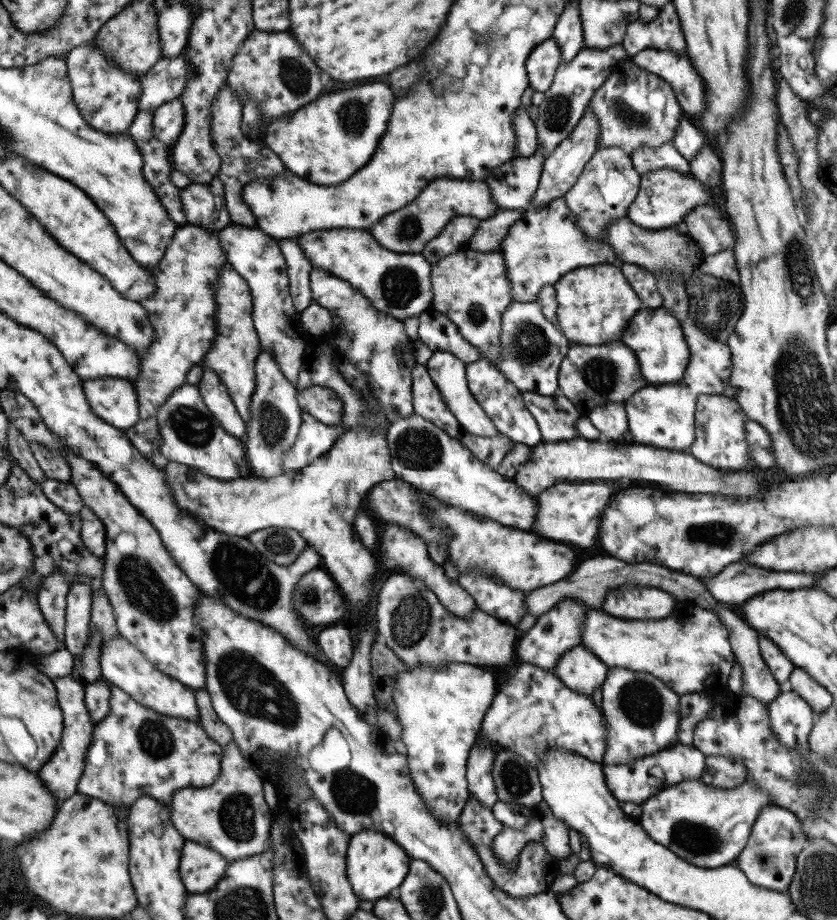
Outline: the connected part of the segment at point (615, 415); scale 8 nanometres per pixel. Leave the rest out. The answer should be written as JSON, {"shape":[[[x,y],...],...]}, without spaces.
{"shape":[[[607,403],[585,411],[591,425],[611,442],[617,441],[627,431],[626,412],[623,403]]]}

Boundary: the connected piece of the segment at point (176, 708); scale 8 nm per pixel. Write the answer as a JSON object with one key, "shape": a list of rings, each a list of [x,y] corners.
{"shape":[[[123,637],[112,639],[111,642],[103,642],[103,646],[99,648],[100,674],[106,681],[123,690],[141,706],[163,716],[188,721],[198,720],[198,710],[191,688],[158,671],[135,646],[129,644]]]}

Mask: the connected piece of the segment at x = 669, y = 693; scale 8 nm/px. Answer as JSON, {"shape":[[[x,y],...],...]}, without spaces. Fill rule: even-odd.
{"shape":[[[608,668],[600,685],[600,711],[606,722],[603,764],[627,764],[678,743],[679,697],[658,678],[625,668]]]}

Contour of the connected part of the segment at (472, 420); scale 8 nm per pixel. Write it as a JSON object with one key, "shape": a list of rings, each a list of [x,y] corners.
{"shape":[[[437,351],[432,352],[432,355],[425,362],[424,366],[431,381],[435,384],[437,391],[441,394],[443,403],[445,403],[449,412],[457,419],[457,423],[459,423],[459,427],[463,432],[486,438],[495,436],[496,429],[491,423],[491,420],[487,418],[487,415],[473,397],[471,397],[471,393],[469,393],[464,370],[466,365],[463,362],[448,352]]]}

